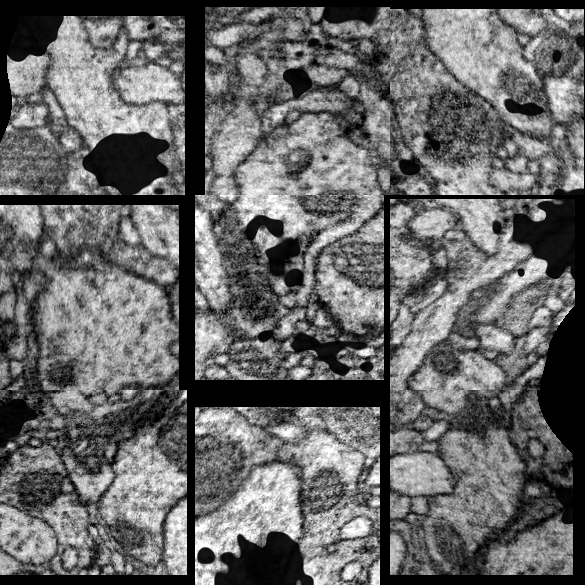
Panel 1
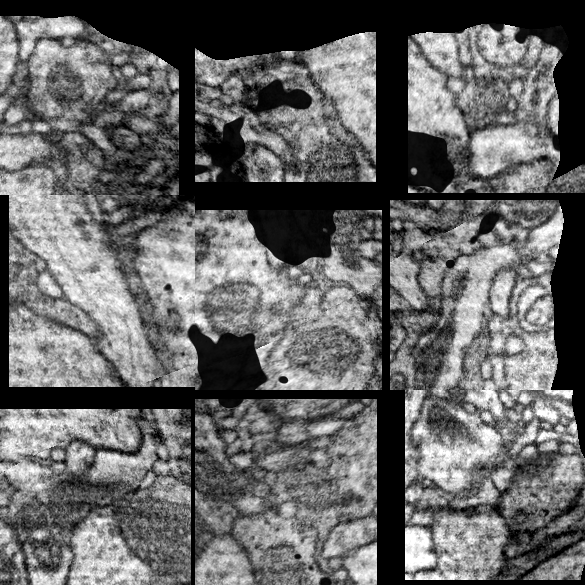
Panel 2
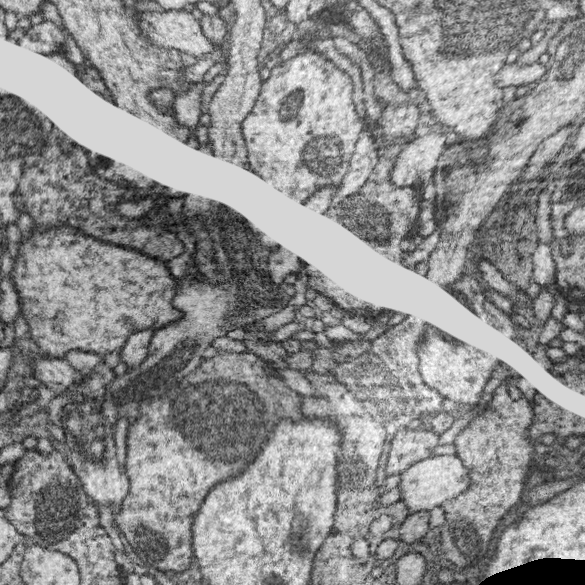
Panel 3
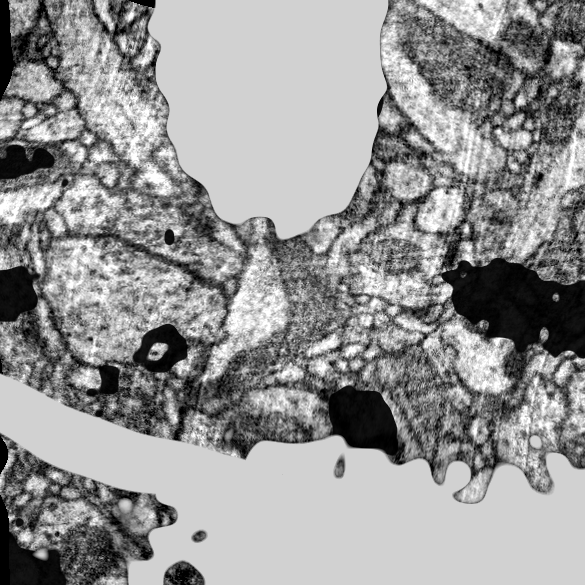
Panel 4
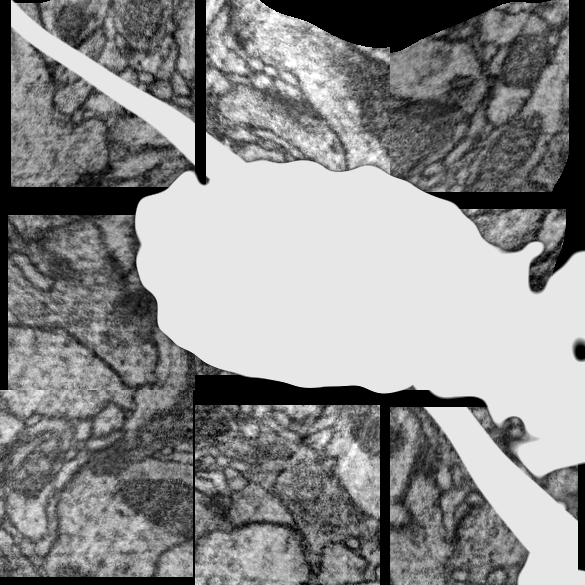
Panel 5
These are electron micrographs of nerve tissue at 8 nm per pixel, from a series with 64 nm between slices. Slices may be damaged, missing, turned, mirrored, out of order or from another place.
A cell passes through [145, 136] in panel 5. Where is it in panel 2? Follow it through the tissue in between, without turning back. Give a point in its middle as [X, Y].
[10, 152]

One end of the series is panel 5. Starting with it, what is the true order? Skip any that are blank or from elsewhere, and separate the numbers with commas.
5, 4, 3, 1, 2

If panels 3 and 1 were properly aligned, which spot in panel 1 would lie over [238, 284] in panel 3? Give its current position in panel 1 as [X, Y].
[237, 300]

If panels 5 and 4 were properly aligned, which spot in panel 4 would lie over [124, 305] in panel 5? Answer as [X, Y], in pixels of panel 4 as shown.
[204, 212]

